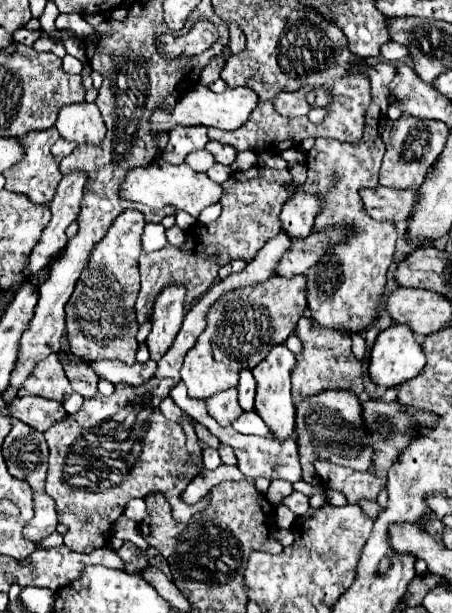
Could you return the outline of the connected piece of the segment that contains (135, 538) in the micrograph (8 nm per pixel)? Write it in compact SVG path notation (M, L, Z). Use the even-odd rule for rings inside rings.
M124 514L115 522L112 528L112 536L123 537L124 540L130 540L130 542L134 542L140 550L146 550L146 548L148 548L146 540L144 540L140 532L139 525Z

